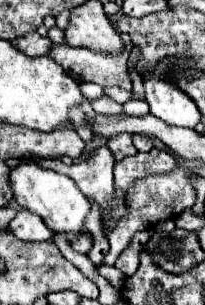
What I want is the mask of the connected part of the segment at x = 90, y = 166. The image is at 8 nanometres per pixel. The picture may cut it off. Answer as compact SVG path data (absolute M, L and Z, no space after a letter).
M99 147L87 161L81 161L71 167L61 161L53 161L53 159L37 159L37 163L43 169L69 175L77 183L81 193L99 205L105 235L117 229L117 223L119 223L119 219L115 217L117 205L113 205L115 201L115 187L113 187L115 161L107 147Z

